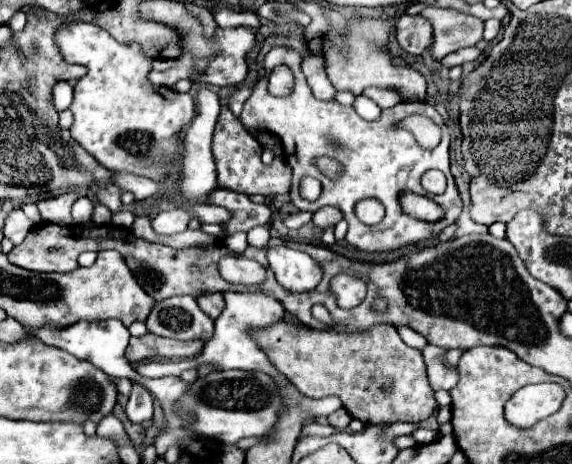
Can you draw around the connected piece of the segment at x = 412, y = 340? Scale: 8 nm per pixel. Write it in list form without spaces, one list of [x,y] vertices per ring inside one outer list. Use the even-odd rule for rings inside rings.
[[[399,327],[397,329],[399,331],[399,335],[401,335],[401,339],[409,345],[409,347],[415,347],[415,349],[423,349],[423,345],[427,343],[421,335],[417,335],[415,331],[411,331],[411,329],[407,329],[407,327]]]

